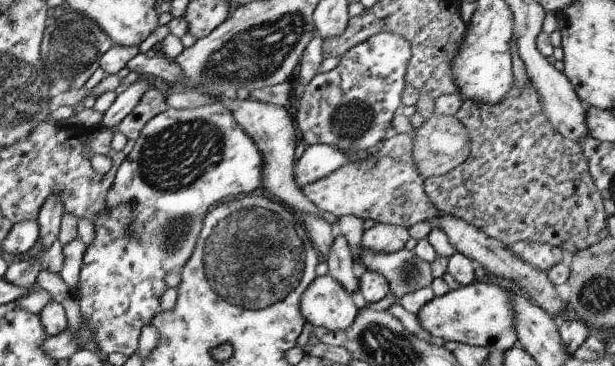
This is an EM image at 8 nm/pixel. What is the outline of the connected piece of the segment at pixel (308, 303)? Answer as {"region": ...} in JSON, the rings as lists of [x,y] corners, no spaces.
{"region":[[[330,274],[314,280],[302,296],[301,308],[310,324],[332,332],[349,328],[359,312],[352,294],[346,292],[346,288]]]}

